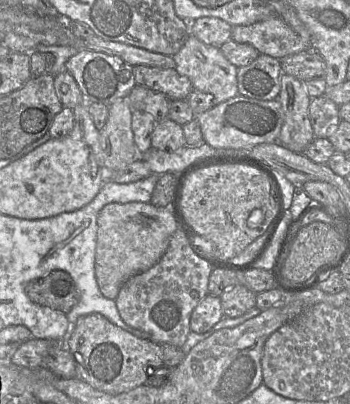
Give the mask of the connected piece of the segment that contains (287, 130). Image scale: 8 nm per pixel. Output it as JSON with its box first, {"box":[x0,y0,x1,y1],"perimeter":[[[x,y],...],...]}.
{"box":[277,74,316,153],"perimeter":[[[288,74],[281,75],[281,89],[277,100],[284,113],[284,122],[279,143],[296,153],[303,153],[316,138],[309,118],[311,99],[305,81]]]}

